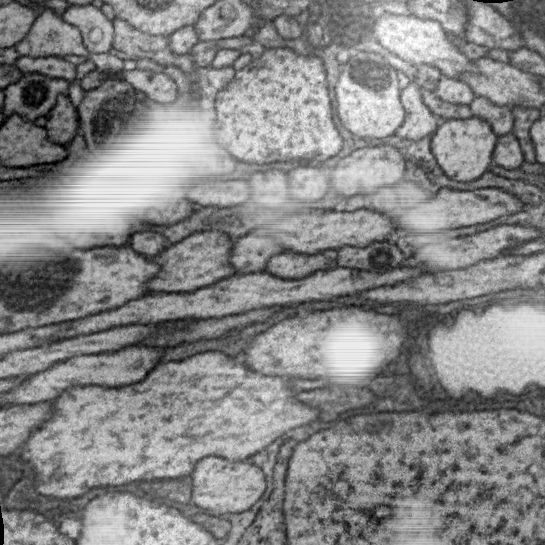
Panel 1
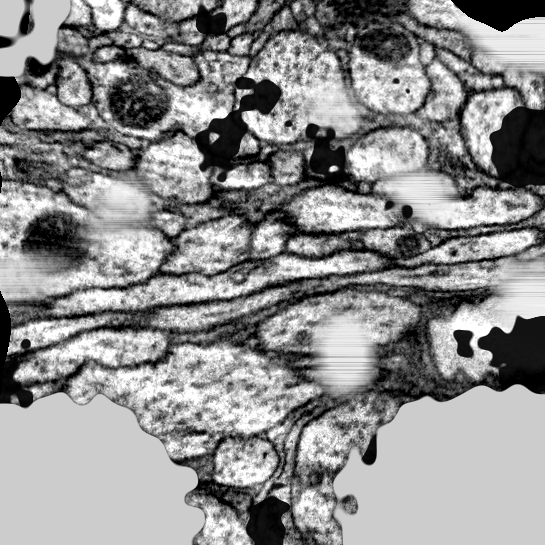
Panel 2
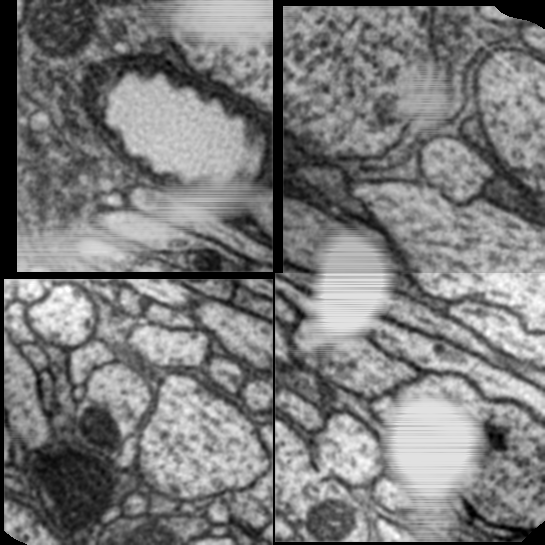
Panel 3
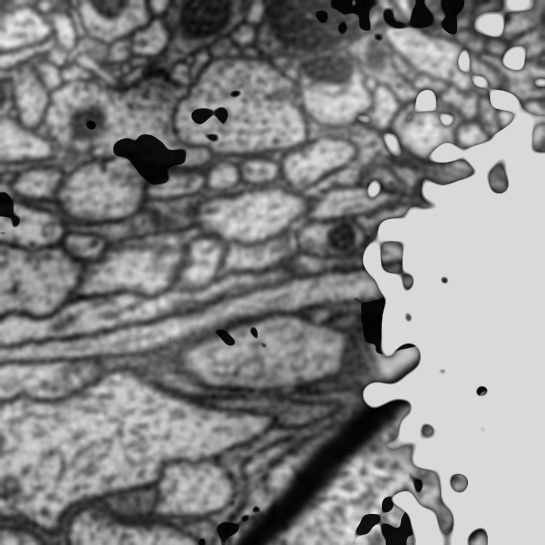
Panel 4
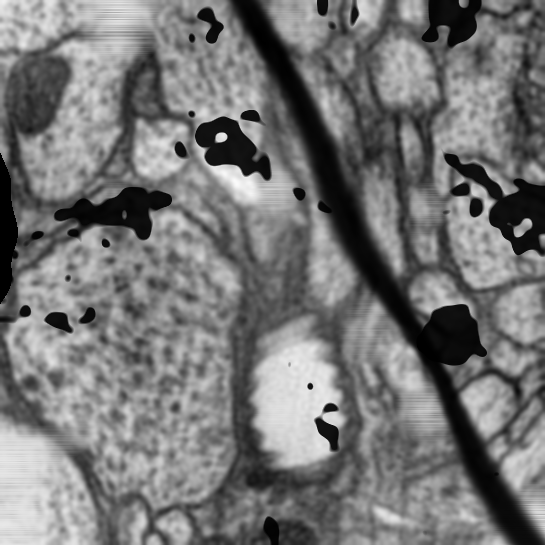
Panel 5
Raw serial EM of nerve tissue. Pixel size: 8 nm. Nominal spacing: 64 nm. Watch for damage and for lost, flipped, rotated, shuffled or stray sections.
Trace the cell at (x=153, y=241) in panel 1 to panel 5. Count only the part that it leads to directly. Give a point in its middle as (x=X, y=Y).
(x=341, y=58)

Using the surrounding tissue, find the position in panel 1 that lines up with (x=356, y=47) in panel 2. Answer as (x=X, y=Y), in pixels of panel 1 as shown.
(x=343, y=75)

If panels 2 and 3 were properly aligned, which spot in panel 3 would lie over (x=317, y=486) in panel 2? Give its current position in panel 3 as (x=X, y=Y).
(x=391, y=91)

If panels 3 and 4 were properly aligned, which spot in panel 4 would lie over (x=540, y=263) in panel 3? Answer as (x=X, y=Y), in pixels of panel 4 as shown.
(x=76, y=459)

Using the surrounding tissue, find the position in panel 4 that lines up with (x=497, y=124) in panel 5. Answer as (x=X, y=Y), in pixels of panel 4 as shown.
(x=143, y=106)

